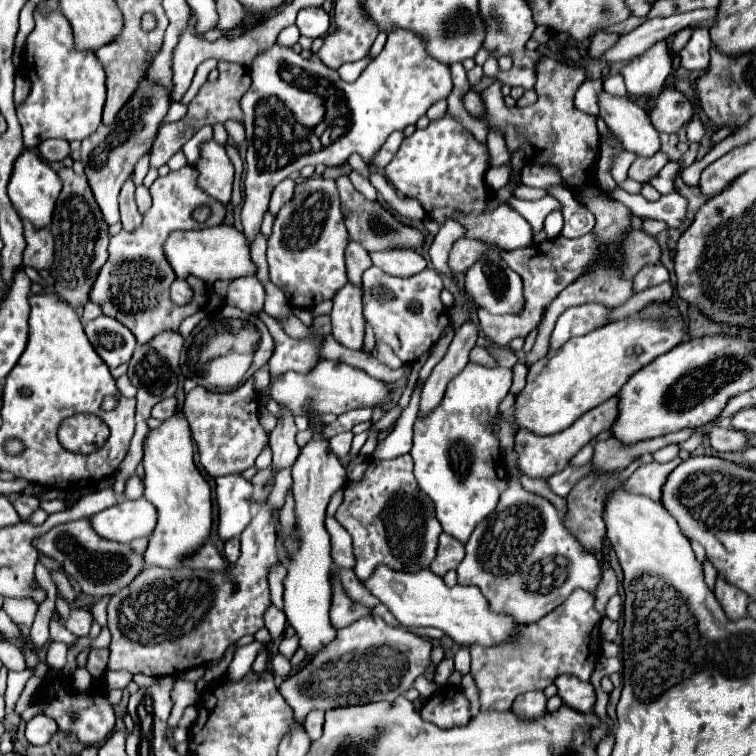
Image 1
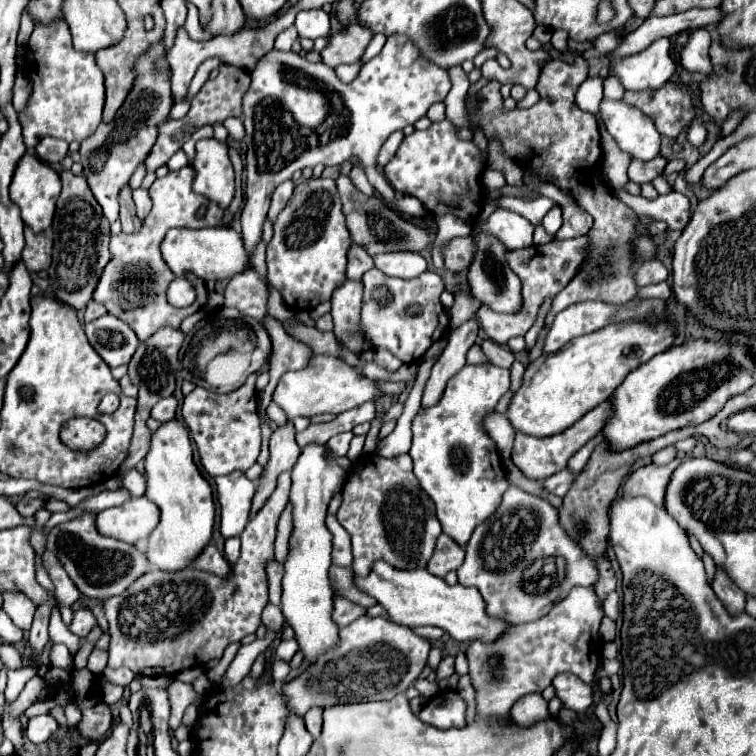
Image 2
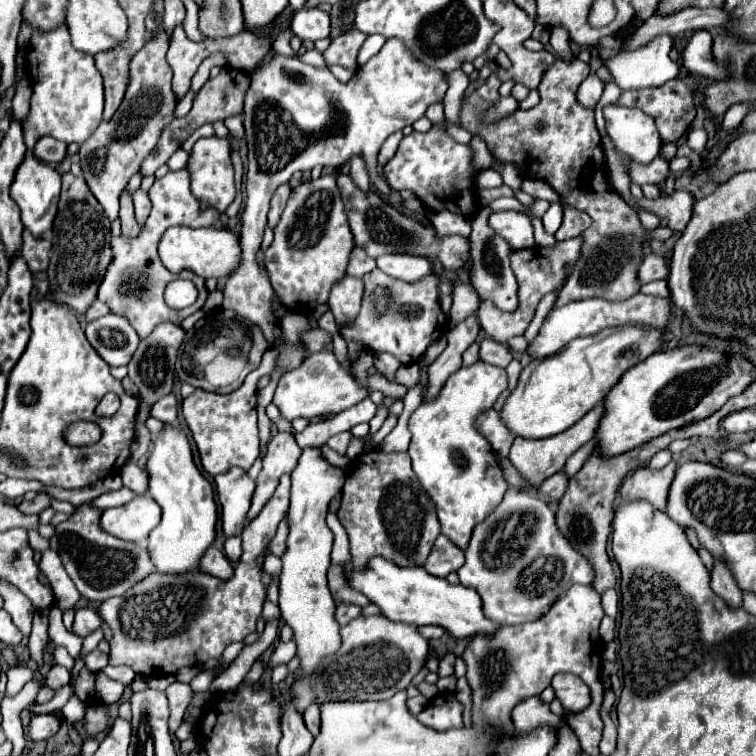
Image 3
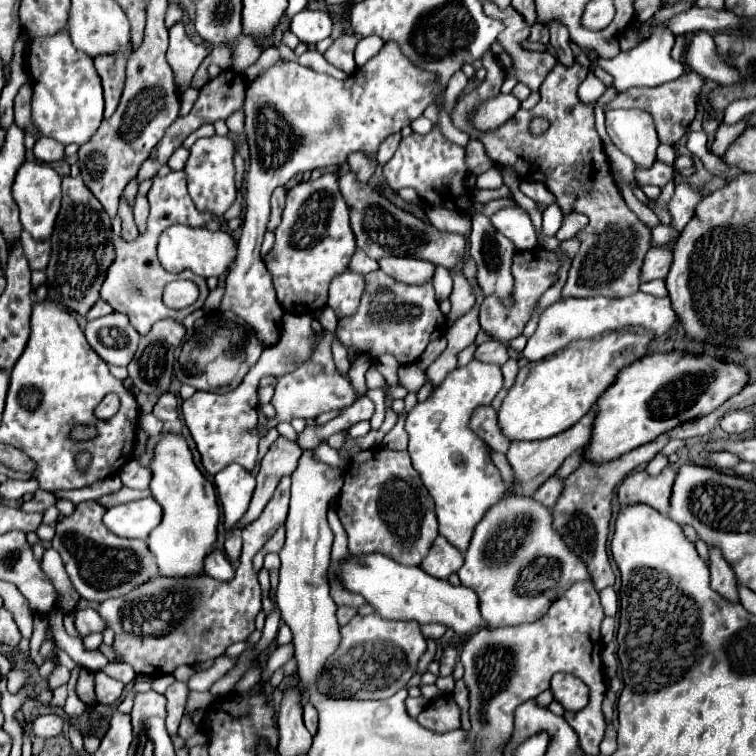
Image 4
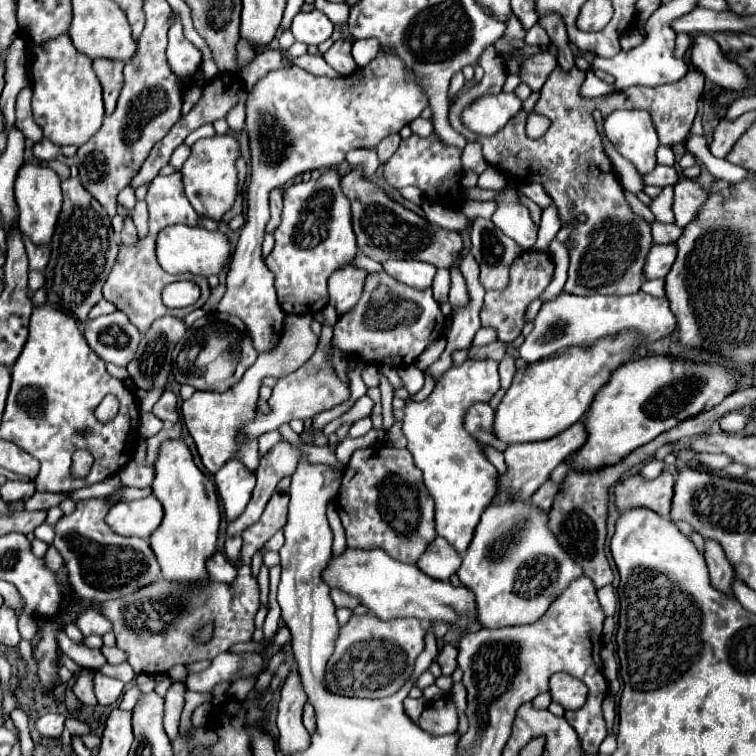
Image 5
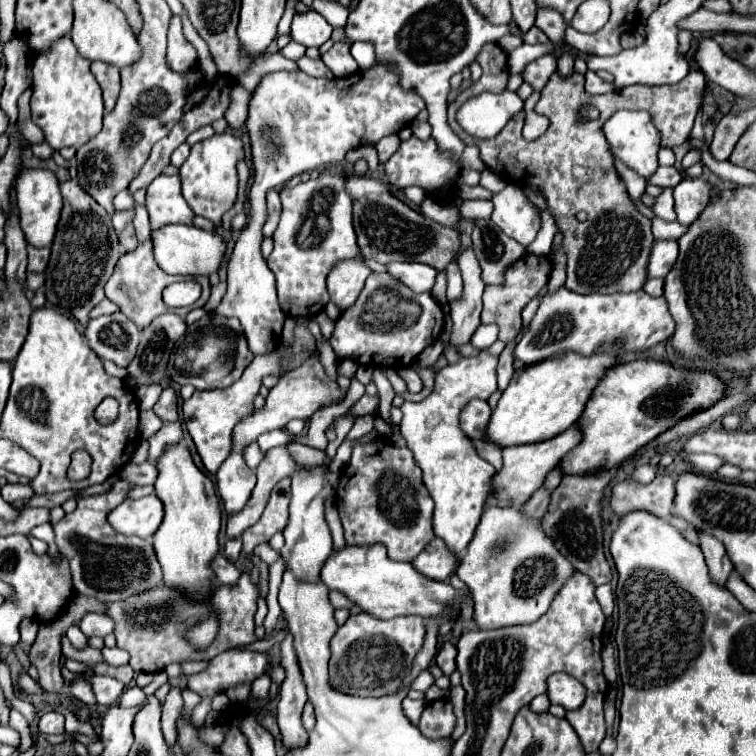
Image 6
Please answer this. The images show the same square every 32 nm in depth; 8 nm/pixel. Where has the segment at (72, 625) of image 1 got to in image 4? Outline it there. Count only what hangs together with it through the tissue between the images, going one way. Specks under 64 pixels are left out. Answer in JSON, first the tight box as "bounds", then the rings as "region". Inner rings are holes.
{"bounds":[74,608,108,636],"region":[[[94,608],[76,610],[74,624],[76,624],[76,630],[80,632],[80,636],[88,636],[92,632],[104,632],[108,628],[108,622]]]}

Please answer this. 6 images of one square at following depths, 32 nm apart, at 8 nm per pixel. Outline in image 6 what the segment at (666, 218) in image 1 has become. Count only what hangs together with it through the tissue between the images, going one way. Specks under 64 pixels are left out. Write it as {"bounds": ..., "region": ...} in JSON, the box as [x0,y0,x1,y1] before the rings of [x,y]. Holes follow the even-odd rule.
{"bounds":[674,178,710,224],"region":[[[684,178],[676,188],[674,188],[674,212],[676,220],[680,224],[692,224],[708,204],[708,192],[710,184],[704,182],[702,178]]]}

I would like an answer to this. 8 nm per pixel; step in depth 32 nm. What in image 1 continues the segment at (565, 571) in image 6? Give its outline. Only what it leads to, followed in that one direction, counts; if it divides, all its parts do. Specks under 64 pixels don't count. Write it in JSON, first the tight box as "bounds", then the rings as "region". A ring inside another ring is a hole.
{"bounds":[458,478,600,624],"region":[[[510,478],[508,490],[500,496],[500,504],[488,520],[482,520],[470,540],[464,544],[466,556],[458,566],[458,584],[478,586],[496,614],[508,614],[518,624],[530,624],[546,616],[552,608],[560,606],[574,588],[584,588],[588,592],[596,590],[600,582],[600,562],[594,554],[586,552],[576,538],[564,528],[558,510],[542,496],[526,492],[516,478]]]}

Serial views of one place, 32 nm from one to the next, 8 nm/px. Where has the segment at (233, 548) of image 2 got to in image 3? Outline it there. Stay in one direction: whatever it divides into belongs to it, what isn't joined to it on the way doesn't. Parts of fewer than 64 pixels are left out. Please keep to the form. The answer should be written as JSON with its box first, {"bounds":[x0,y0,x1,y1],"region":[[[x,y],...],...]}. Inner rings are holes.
{"bounds":[224,534,242,564],"region":[[[236,534],[236,536],[230,536],[230,538],[226,538],[226,544],[224,544],[224,554],[226,554],[226,558],[232,562],[232,564],[236,564],[238,562],[238,558],[240,558],[240,550],[242,550],[242,540],[240,540],[240,536]]]}

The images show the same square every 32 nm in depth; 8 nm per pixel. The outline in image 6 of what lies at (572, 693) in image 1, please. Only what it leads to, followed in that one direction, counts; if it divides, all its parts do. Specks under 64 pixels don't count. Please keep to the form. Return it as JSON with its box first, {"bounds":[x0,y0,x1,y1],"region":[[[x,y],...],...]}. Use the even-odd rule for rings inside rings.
{"bounds":[546,674,586,710],"region":[[[552,674],[548,678],[546,694],[552,704],[560,704],[566,710],[576,710],[586,698],[586,688],[570,674]]]}

